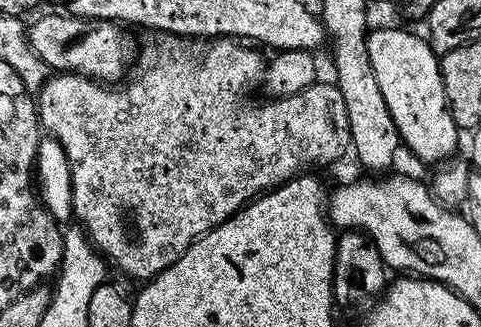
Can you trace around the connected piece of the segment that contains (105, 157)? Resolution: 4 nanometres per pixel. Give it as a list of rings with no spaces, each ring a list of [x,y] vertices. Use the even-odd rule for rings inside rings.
[[[158,33],[146,46],[139,48],[136,53],[136,60],[133,62],[132,68],[129,70],[128,76],[125,78],[124,83],[103,83],[101,81],[94,81],[90,77],[82,77],[78,73],[59,73],[55,72],[50,75],[45,83],[43,83],[42,88],[36,93],[36,108],[38,111],[38,119],[41,128],[45,130],[49,136],[53,137],[55,141],[61,143],[64,147],[64,155],[68,159],[68,167],[70,168],[70,174],[72,175],[72,207],[74,208],[72,217],[75,222],[81,227],[81,229],[86,232],[86,236],[90,239],[90,244],[102,254],[103,258],[107,262],[113,263],[115,261],[118,264],[118,269],[122,273],[127,273],[130,277],[135,277],[138,283],[145,283],[150,280],[150,278],[155,277],[160,271],[164,271],[172,263],[176,263],[176,259],[180,259],[182,254],[189,245],[191,245],[194,240],[199,237],[204,236],[204,234],[209,229],[215,229],[218,225],[223,225],[229,217],[234,217],[241,211],[241,209],[246,206],[249,202],[253,201],[255,197],[261,197],[262,194],[270,192],[270,190],[276,188],[278,185],[282,185],[286,181],[291,181],[294,177],[305,174],[313,165],[330,165],[333,161],[338,161],[341,159],[345,153],[351,148],[350,143],[350,128],[348,127],[348,107],[344,107],[344,95],[340,95],[337,84],[330,83],[330,85],[322,85],[323,83],[315,83],[309,85],[304,91],[300,91],[296,95],[291,97],[276,97],[267,100],[267,105],[262,105],[258,110],[253,113],[252,110],[246,109],[246,77],[259,76],[260,70],[264,65],[264,57],[261,57],[257,53],[259,50],[257,48],[251,47],[246,43],[239,43],[237,40],[231,39],[229,37],[219,37],[217,39],[210,39],[203,43],[201,40],[194,39],[190,40],[185,37],[178,37],[175,33]]]

